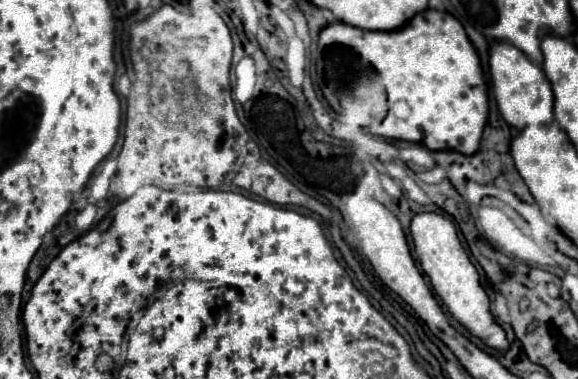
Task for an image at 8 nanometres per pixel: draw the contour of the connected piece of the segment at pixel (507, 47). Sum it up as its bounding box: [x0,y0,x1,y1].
[490,43,554,129]

